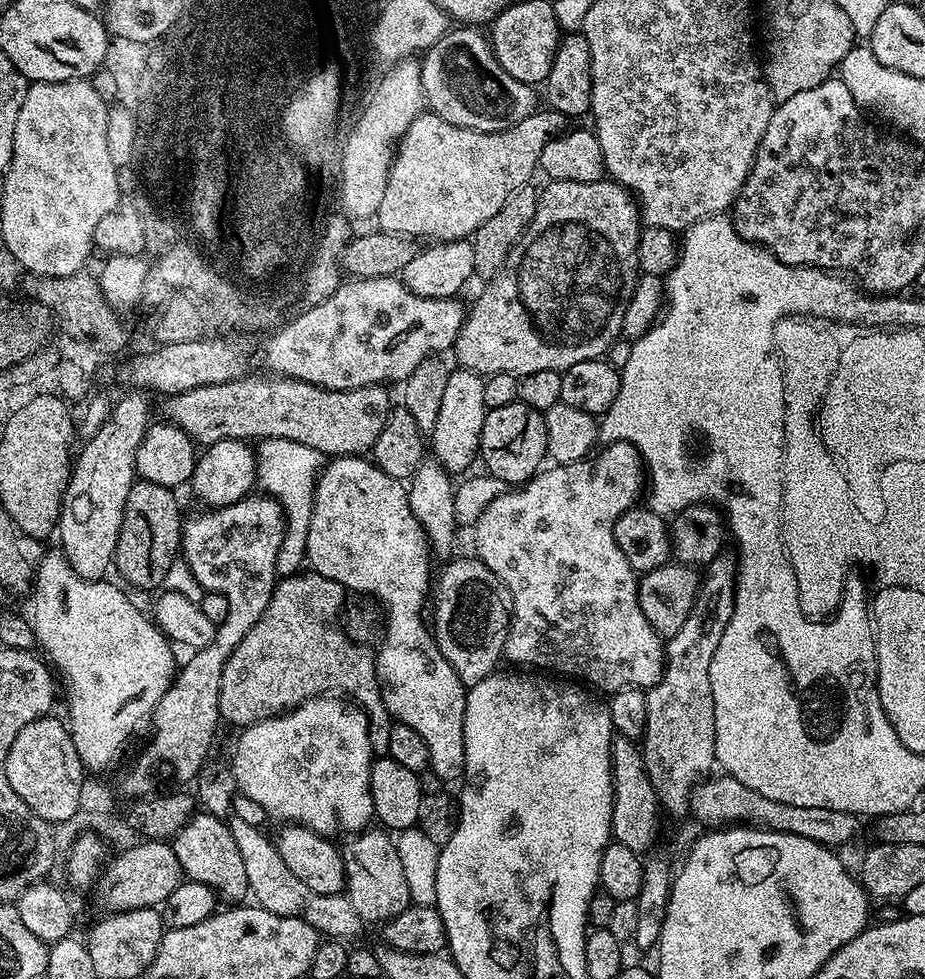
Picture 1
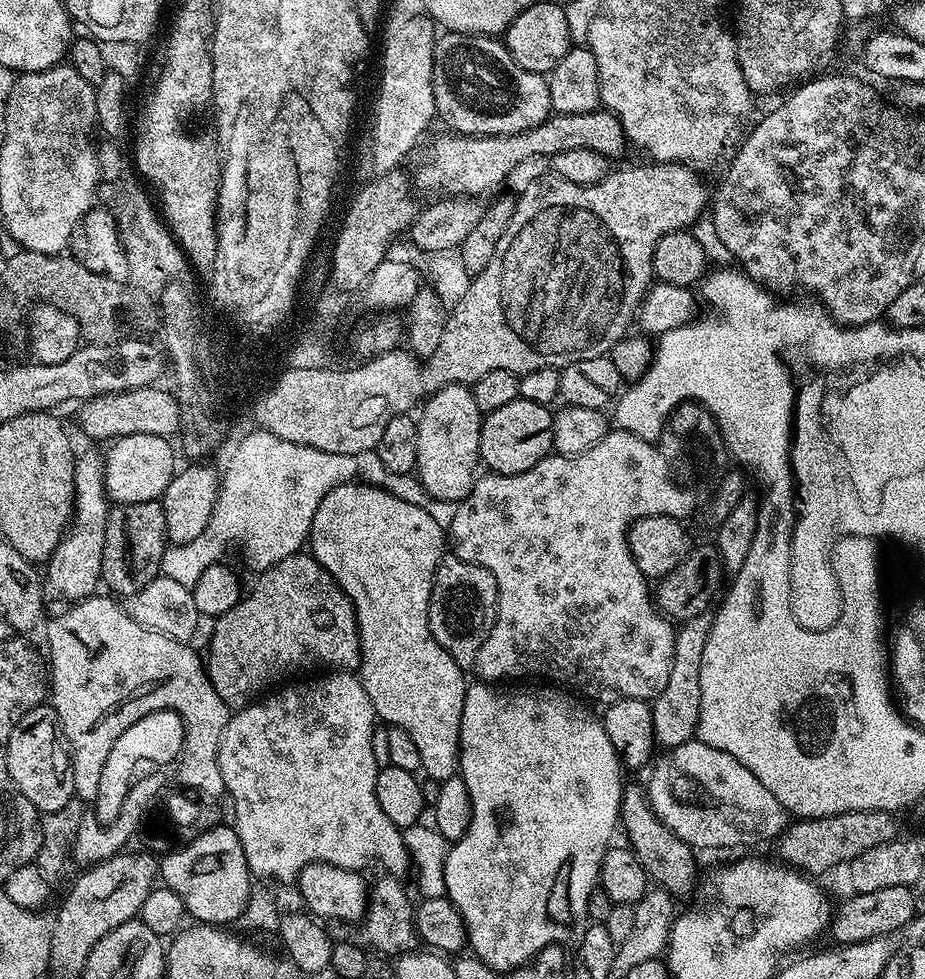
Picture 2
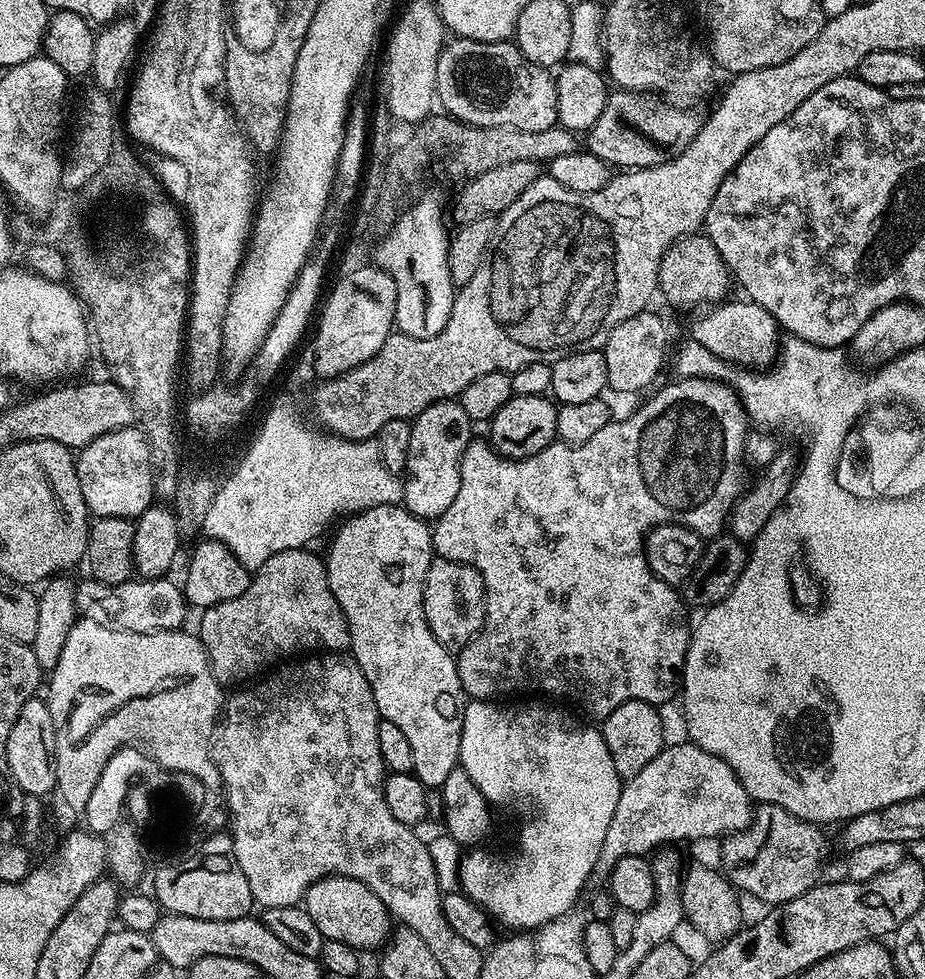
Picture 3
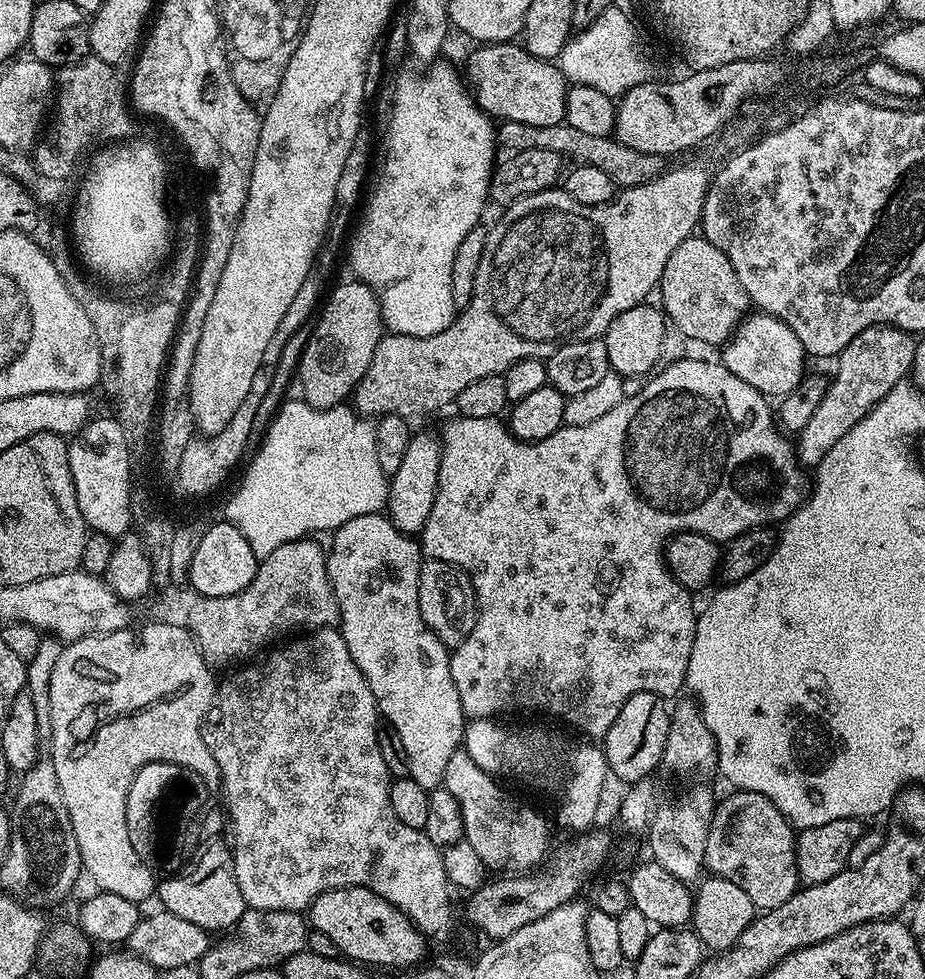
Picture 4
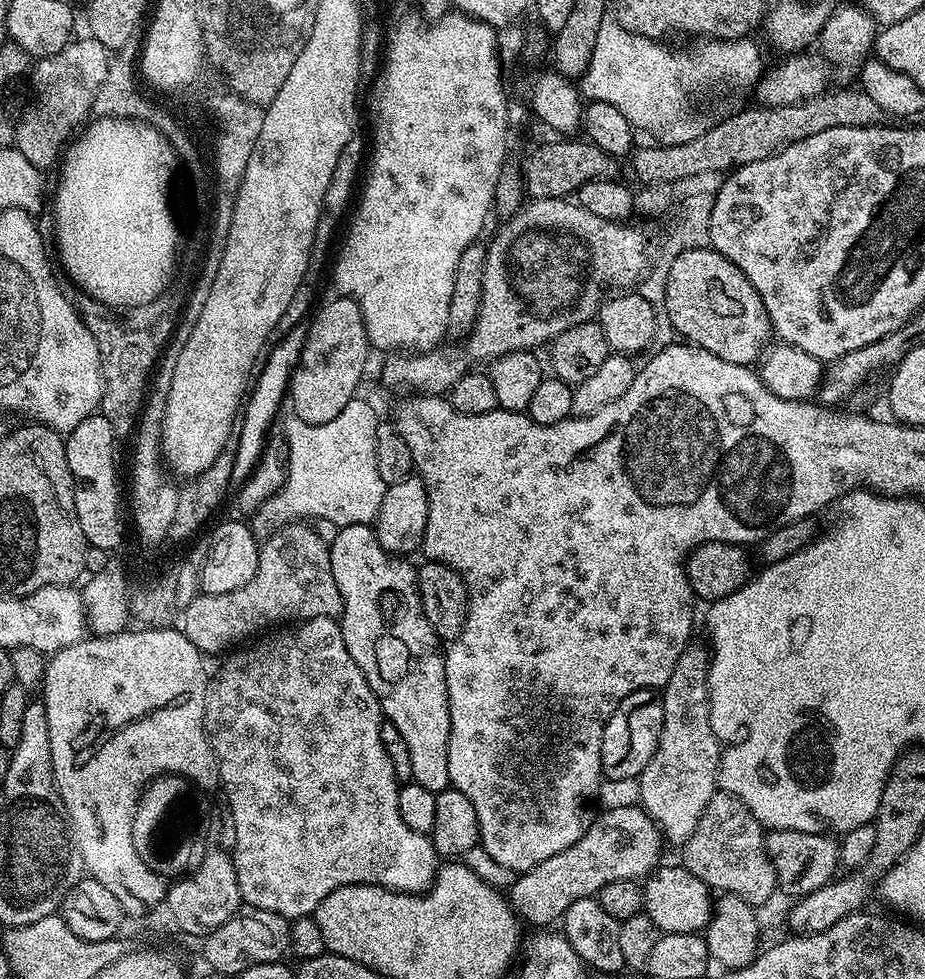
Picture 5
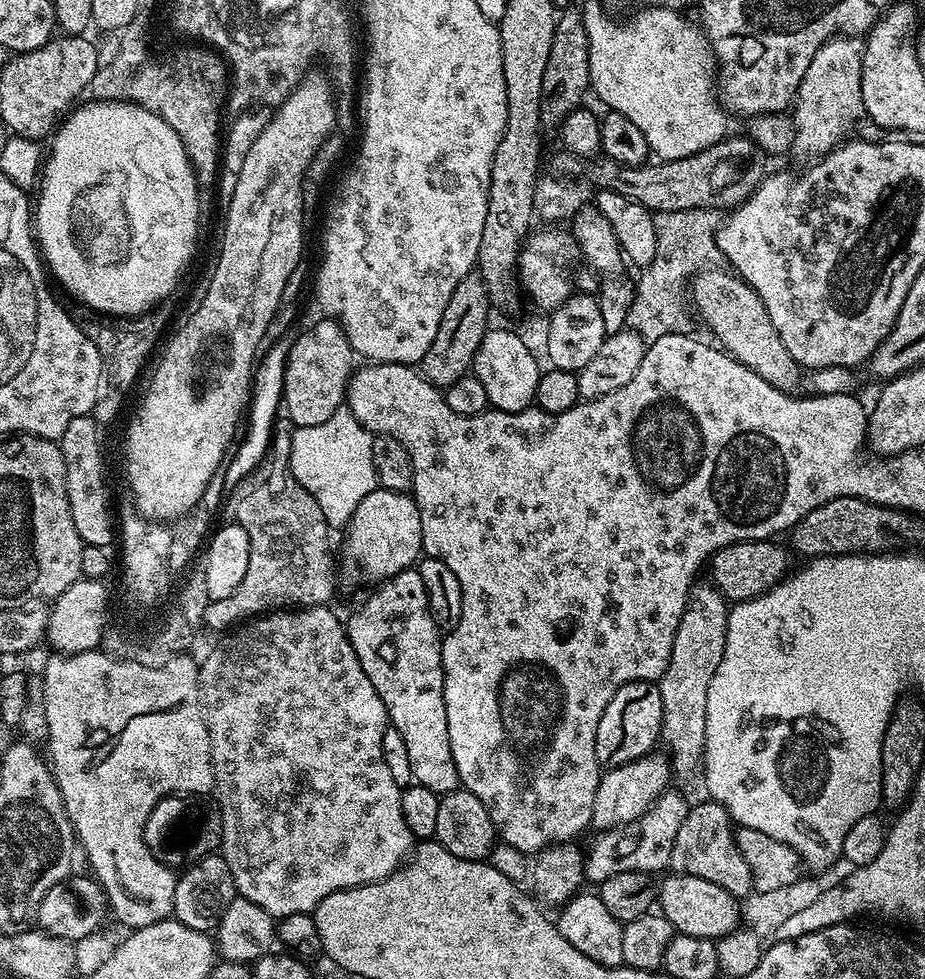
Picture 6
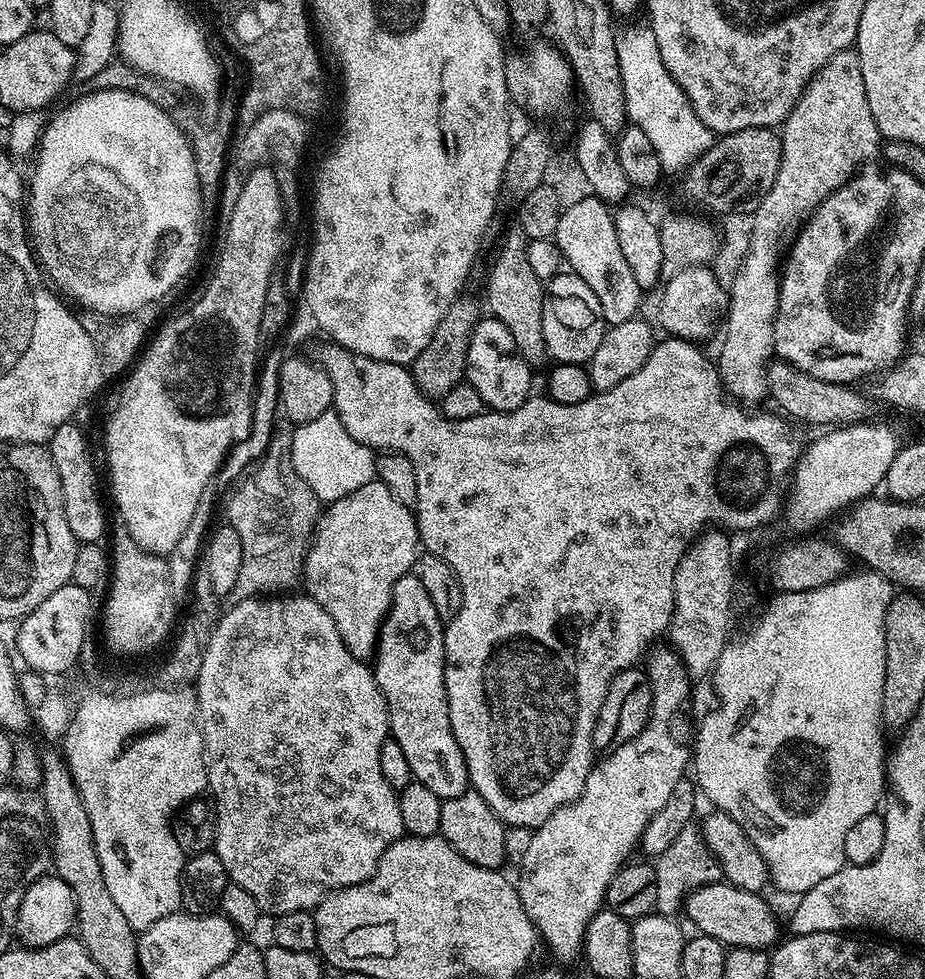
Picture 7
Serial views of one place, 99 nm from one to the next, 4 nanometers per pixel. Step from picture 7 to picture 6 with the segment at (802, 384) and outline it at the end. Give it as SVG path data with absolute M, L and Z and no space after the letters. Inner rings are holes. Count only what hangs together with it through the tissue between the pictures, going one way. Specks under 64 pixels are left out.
M720 271L699 272L690 281L692 304L701 322L716 335L715 343L739 364L754 370L762 382L770 382L770 386L780 392L791 393L792 387L800 380L801 369L790 350L782 346L782 338L778 338L778 330L774 330L774 322L770 314L766 314L766 306L750 285L730 272Z

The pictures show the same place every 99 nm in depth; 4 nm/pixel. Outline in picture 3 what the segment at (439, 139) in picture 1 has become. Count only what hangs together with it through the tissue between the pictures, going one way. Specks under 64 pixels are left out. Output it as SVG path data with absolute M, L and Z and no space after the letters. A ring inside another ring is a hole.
M612 90L608 93L608 101L602 109L598 122L594 122L594 126L590 126L590 130L586 134L586 140L588 140L586 148L587 151L593 152L595 156L602 158L605 164L616 170L653 168L682 154L682 150L686 150L686 146L690 146L690 142L694 142L701 123L701 117L696 117L692 110L684 106L677 106L659 95L649 94L643 90Z

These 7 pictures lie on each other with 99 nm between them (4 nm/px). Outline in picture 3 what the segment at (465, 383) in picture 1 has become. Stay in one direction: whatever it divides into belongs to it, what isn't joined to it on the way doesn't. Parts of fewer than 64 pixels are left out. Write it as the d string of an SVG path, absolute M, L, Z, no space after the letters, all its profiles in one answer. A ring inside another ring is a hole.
M439 400L411 421L410 454L402 473L404 498L402 506L418 518L435 522L458 494L462 454L474 439L474 422L455 400Z

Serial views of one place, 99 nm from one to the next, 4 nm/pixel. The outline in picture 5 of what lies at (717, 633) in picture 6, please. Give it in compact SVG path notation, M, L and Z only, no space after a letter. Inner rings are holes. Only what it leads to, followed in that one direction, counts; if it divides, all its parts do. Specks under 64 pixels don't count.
M689 646L678 658L670 682L662 690L664 725L660 745L638 778L640 800L645 812L669 844L683 846L694 834L710 798L718 791L716 771L720 768L722 745L712 729L712 714L708 702L707 647Z

